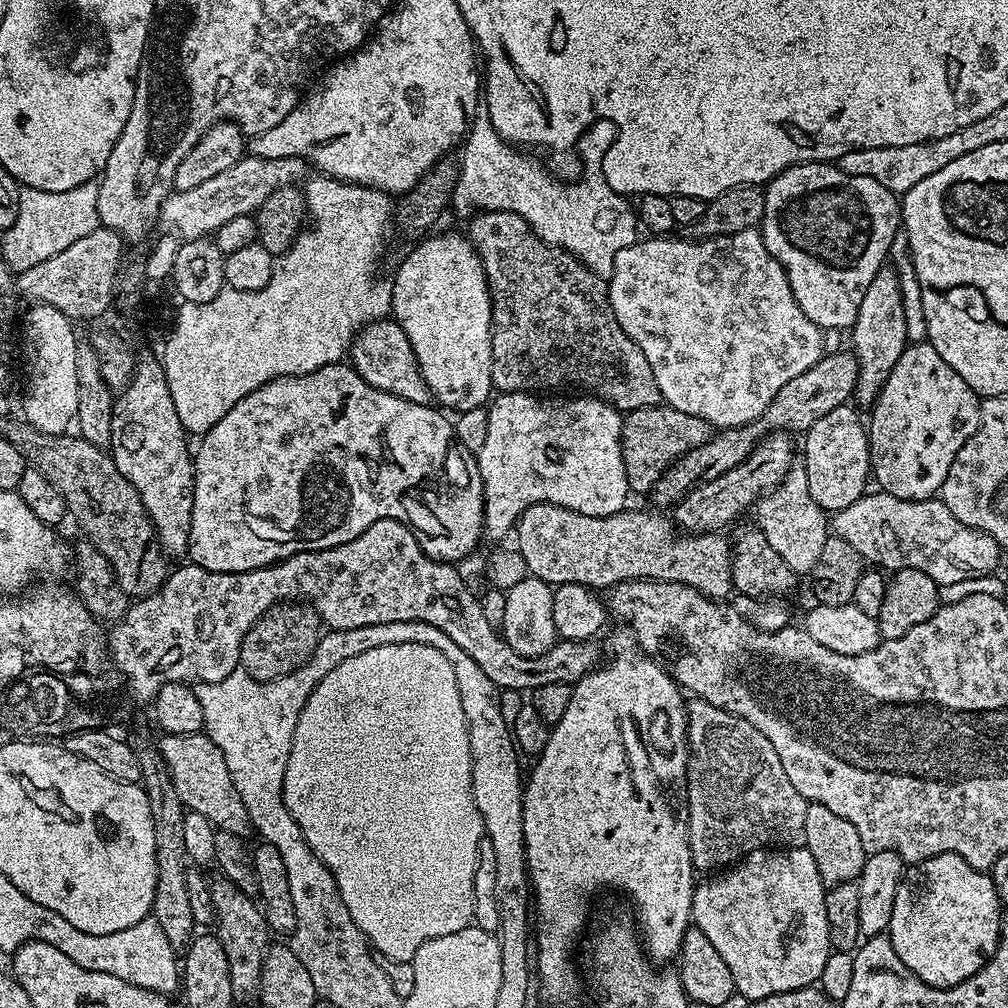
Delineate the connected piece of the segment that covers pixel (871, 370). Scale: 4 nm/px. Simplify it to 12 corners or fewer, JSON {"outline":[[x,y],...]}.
{"outline":[[874,274],[850,329],[854,400],[876,403],[910,341],[898,274]]}

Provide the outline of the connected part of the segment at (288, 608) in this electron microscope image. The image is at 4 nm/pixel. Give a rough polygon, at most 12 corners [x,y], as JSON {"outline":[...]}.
{"outline":[[281,602],[242,638],[261,682],[298,670],[322,635],[307,602]]}

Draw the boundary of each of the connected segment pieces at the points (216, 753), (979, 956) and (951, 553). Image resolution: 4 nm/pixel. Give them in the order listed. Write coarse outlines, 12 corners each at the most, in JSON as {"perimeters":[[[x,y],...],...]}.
{"perimeters":[[[207,734],[158,749],[187,811],[221,832],[250,825],[222,750]],[[953,852],[905,867],[886,933],[922,982],[966,982],[1002,905]],[[872,490],[830,528],[869,565],[937,586],[993,575],[990,534],[939,498]]]}

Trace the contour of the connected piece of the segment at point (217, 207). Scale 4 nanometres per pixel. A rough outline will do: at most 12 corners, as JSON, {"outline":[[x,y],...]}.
{"outline":[[245,155],[230,170],[173,191],[159,219],[181,241],[259,212],[309,165]]}

